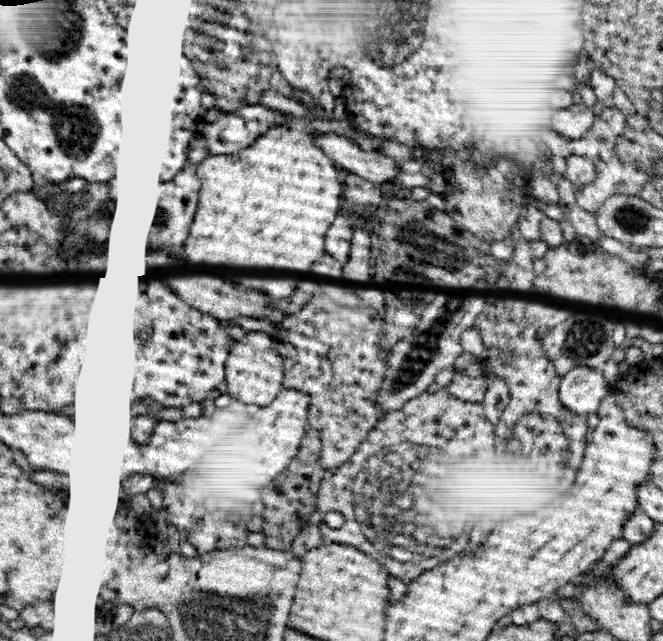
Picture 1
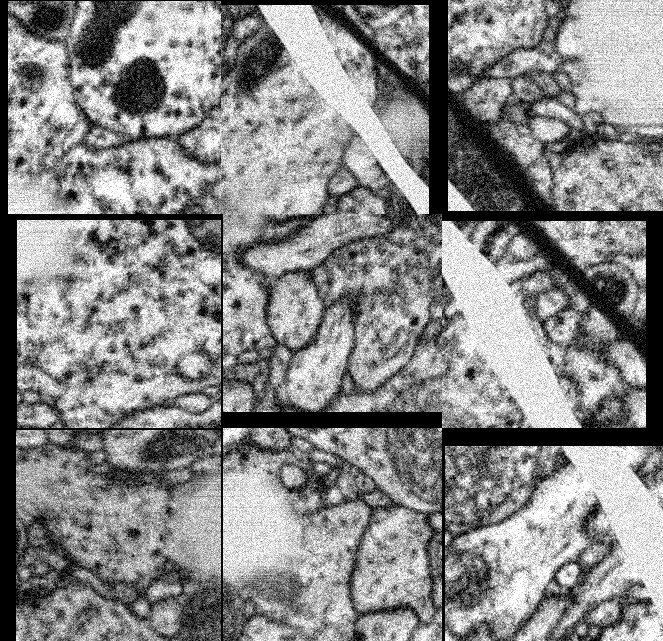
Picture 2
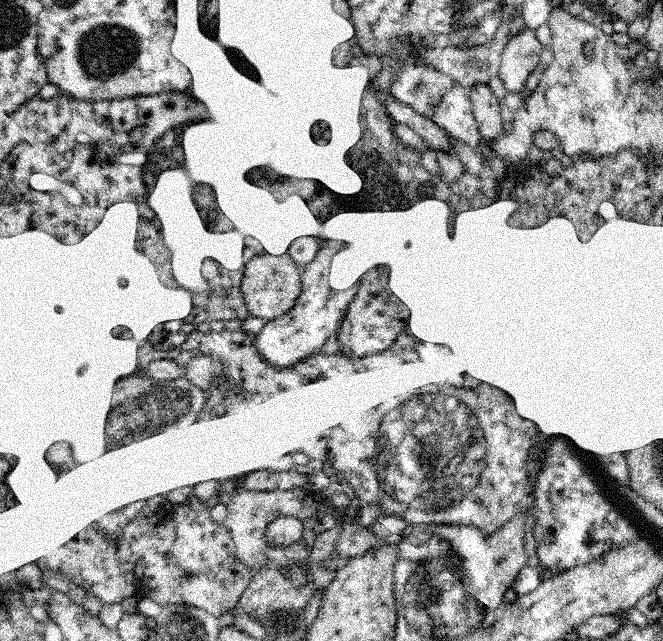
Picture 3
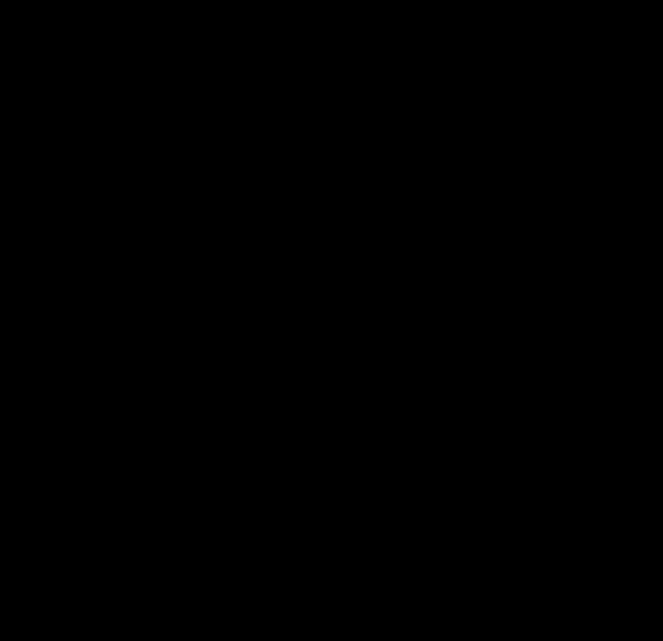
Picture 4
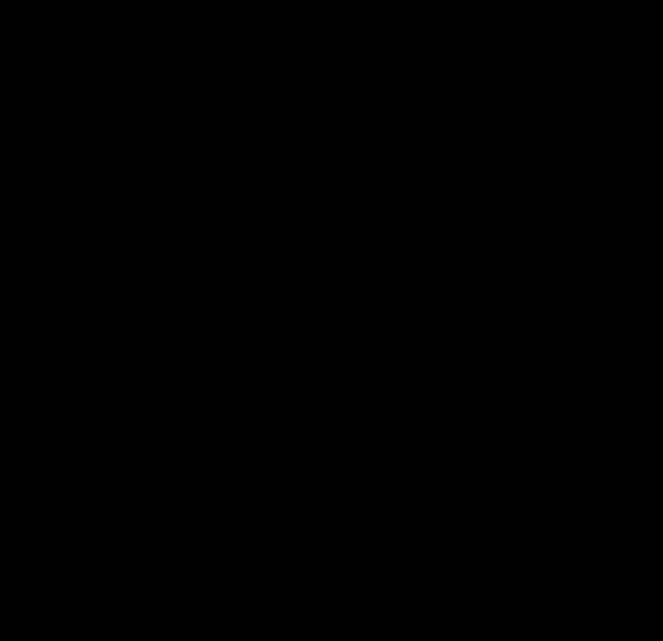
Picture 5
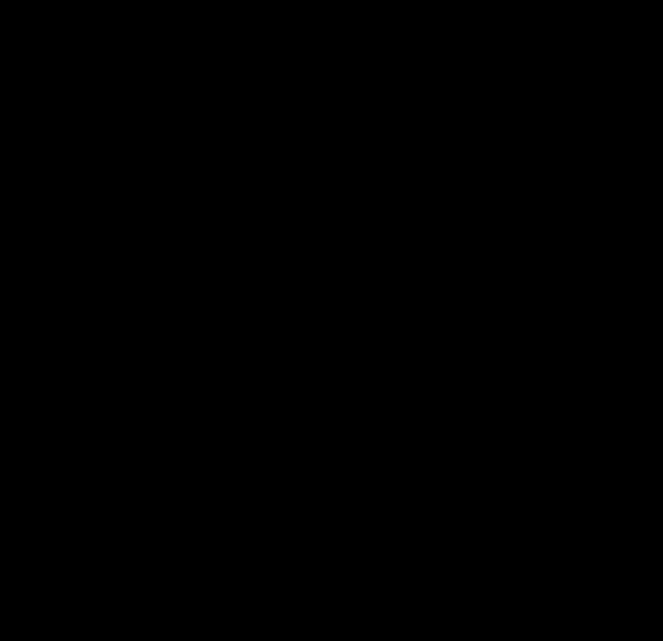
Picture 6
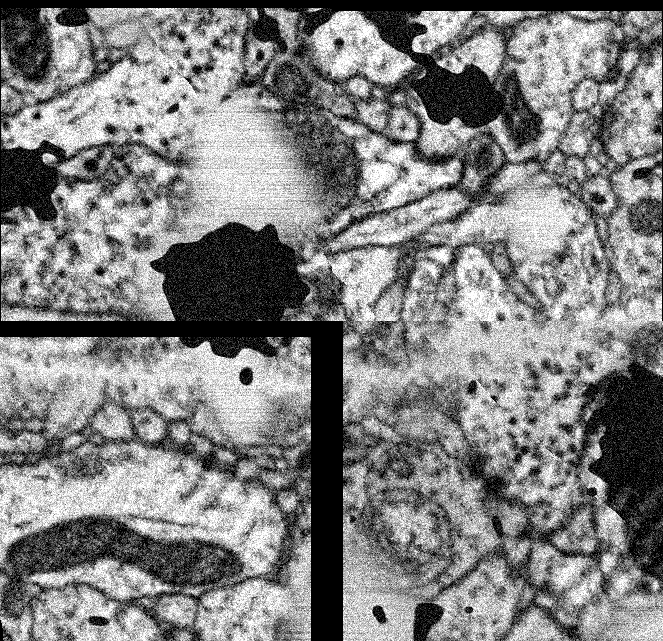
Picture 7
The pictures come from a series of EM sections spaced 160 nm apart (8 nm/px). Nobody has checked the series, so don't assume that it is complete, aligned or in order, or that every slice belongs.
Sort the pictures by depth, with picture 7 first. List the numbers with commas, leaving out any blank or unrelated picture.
7, 3, 2, 1

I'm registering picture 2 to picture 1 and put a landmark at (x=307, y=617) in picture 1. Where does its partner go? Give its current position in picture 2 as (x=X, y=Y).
(x=375, y=569)

